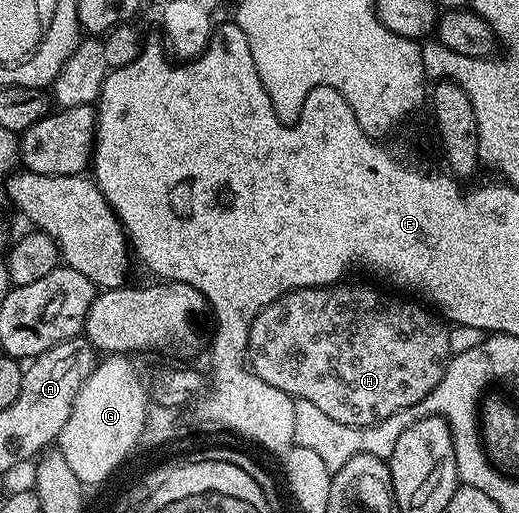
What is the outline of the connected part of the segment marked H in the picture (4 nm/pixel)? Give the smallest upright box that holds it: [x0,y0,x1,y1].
[245,285,453,426]

